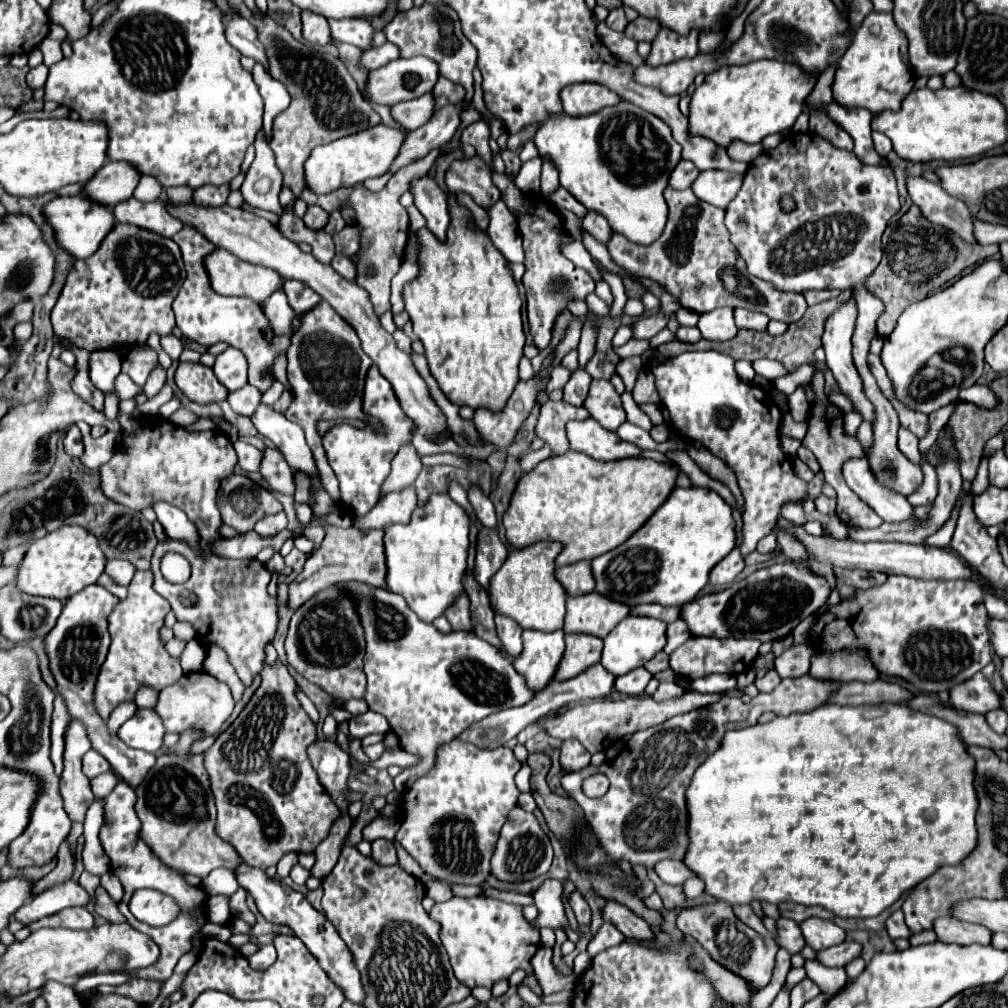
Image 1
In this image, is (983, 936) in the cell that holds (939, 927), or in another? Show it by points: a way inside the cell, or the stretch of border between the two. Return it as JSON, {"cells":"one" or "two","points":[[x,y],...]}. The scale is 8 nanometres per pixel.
{"cells":"one","points":[[960,931]]}

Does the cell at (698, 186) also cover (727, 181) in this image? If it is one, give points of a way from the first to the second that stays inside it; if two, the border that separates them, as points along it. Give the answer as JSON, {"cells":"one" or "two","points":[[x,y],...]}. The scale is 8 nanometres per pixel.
{"cells":"one","points":[[714,189]]}

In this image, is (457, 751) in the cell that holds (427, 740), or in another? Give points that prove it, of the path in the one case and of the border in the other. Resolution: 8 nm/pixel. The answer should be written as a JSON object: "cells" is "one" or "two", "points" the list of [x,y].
{"cells":"two","points":[[419,779],[422,776],[428,775],[428,772],[431,772],[431,769],[435,767],[439,749],[446,744],[452,743],[452,740],[459,739]]}

